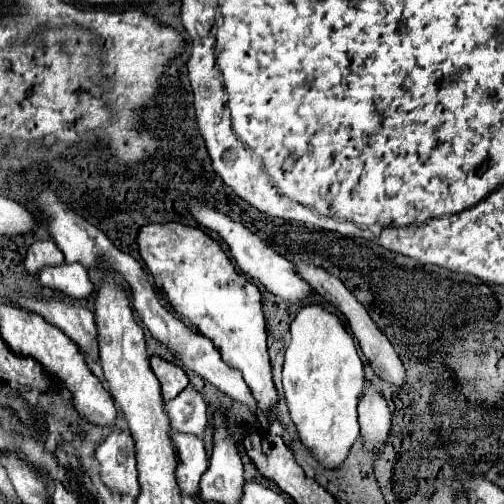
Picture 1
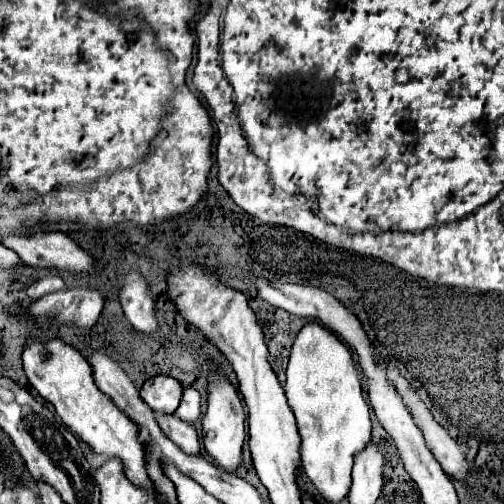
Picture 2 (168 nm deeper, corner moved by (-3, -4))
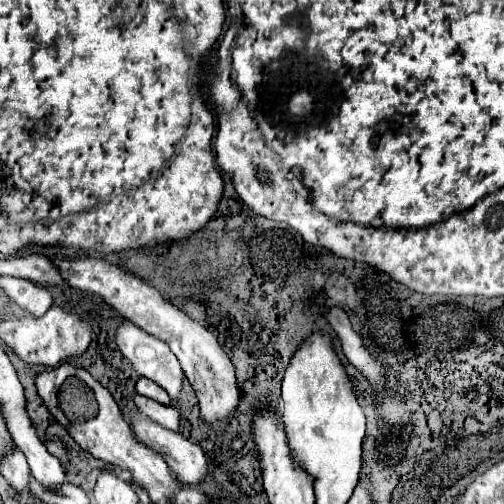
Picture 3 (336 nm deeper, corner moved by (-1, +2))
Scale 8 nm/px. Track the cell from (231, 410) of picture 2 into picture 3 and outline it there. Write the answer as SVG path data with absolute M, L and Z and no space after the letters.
M53 257L51 259L59 269L61 275L73 285L75 289L95 293L105 299L107 305L111 305L115 311L119 311L125 319L133 321L147 333L153 333L155 337L161 337L175 357L181 363L181 369L189 383L193 385L199 405L201 405L201 419L207 425L223 423L223 419L231 417L239 403L239 389L235 383L235 369L225 355L225 351L219 347L217 339L213 333L209 333L203 325L197 321L189 319L181 309L173 307L167 303L157 289L141 281L139 277L107 263L105 259L99 257L77 257L77 259L67 259L67 257Z

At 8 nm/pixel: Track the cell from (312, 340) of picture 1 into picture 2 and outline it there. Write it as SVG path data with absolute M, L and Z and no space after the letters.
M309 321L297 333L287 365L285 393L301 435L303 469L319 493L337 503L349 493L355 453L371 439L371 419L355 359L339 335L323 323Z

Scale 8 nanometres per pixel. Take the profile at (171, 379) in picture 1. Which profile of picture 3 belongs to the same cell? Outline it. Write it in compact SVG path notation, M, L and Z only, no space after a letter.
M139 377L137 383L135 383L135 389L137 389L139 395L145 395L145 397L149 397L149 399L155 399L155 401L159 401L159 403L163 403L163 405L169 405L169 403L171 403L171 397L167 395L167 391L161 389L157 383L153 383L151 379Z

